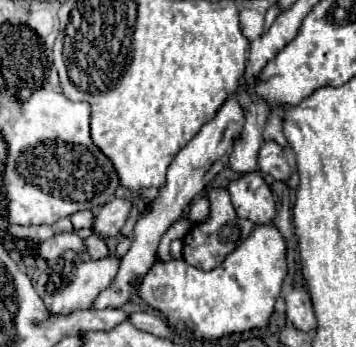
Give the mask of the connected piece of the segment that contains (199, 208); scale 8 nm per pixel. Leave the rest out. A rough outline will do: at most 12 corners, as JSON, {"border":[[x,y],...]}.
{"border":[[200,197],[190,207],[190,219],[202,223],[210,215],[210,203]]}

